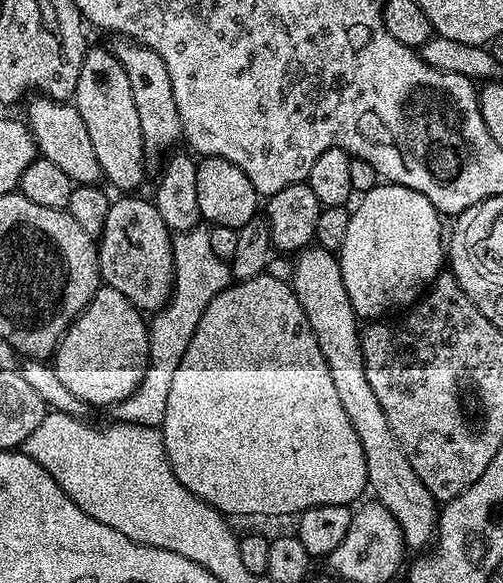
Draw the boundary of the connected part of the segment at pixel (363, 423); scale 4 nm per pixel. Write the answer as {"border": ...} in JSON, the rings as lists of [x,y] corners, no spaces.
{"border":[[[310,245],[294,259],[297,260],[293,263],[291,286],[299,305],[303,305],[303,313],[307,313],[307,321],[311,325],[311,333],[315,333],[315,341],[319,341],[319,353],[323,353],[323,361],[327,361],[327,369],[331,369],[331,381],[339,392],[343,413],[351,417],[351,425],[355,425],[359,445],[363,445],[363,457],[367,461],[369,478],[368,490],[371,495],[373,491],[372,498],[386,507],[391,517],[395,517],[395,521],[399,521],[406,548],[428,548],[437,533],[439,504],[427,489],[427,485],[419,481],[419,473],[411,469],[411,461],[407,461],[403,445],[395,441],[395,433],[391,433],[391,425],[387,425],[383,408],[367,381],[367,373],[363,369],[359,320],[351,305],[351,297],[347,297],[347,288],[343,285],[340,258],[334,252]]]}

